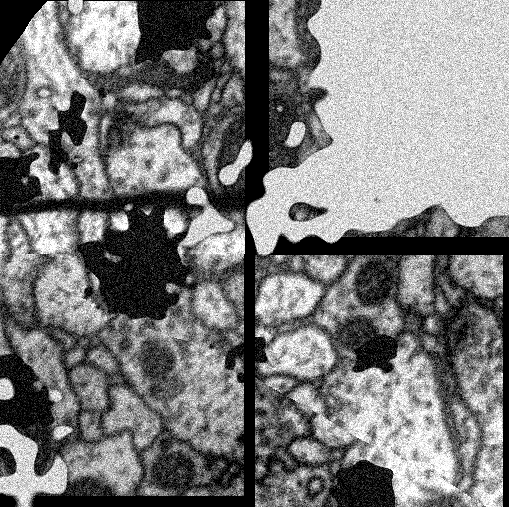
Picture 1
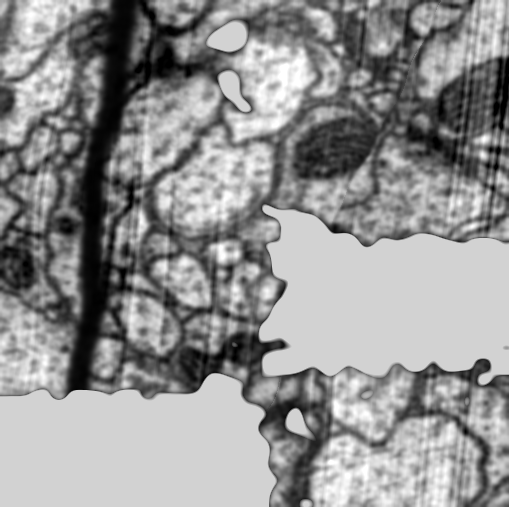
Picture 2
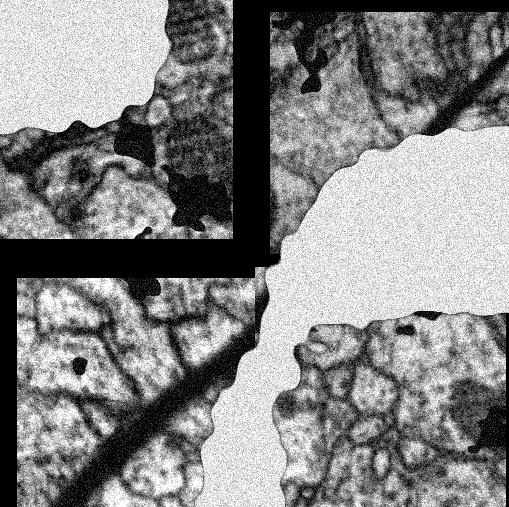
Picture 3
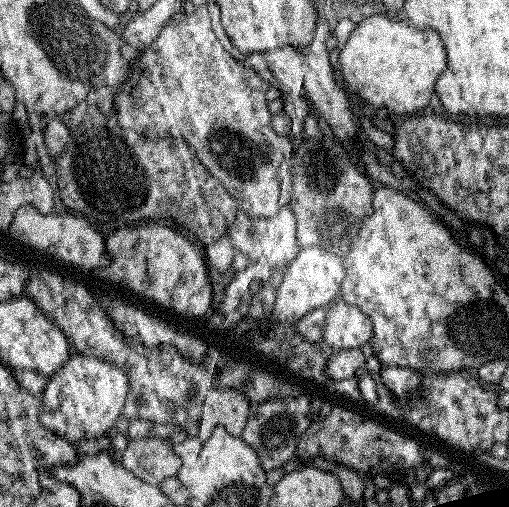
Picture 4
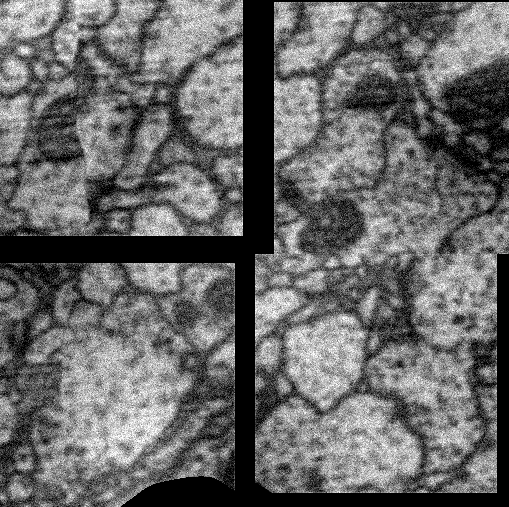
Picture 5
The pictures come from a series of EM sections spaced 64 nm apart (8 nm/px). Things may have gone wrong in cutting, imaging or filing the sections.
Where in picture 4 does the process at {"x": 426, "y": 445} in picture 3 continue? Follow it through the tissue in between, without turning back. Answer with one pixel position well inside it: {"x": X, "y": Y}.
{"x": 402, "y": 380}

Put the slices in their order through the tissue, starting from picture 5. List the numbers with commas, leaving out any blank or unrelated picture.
5, 2, 1, 4, 3

